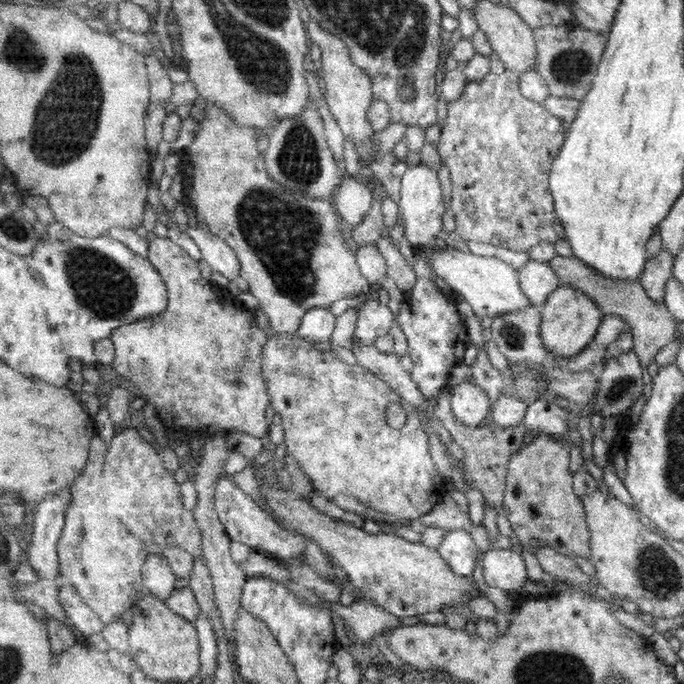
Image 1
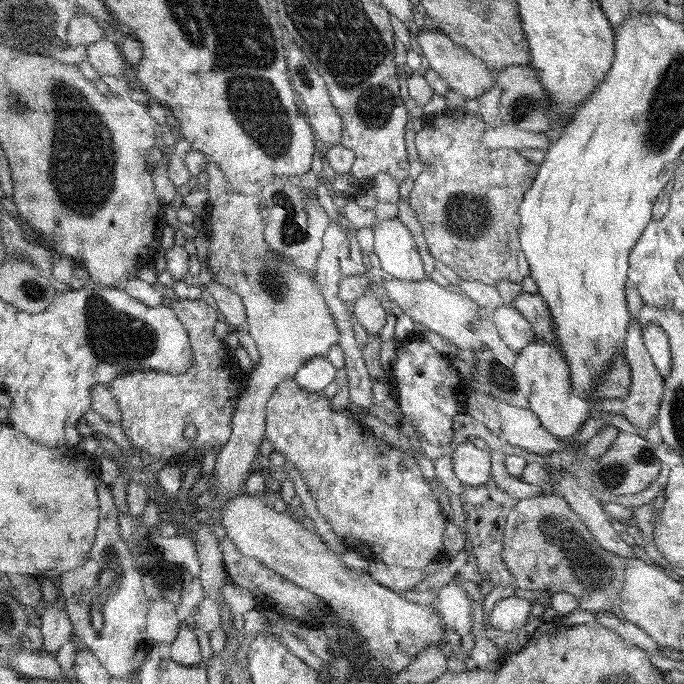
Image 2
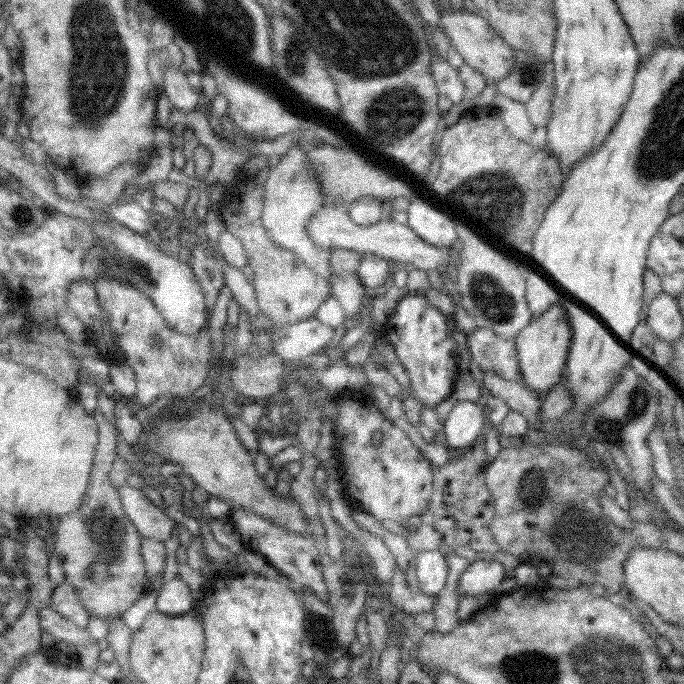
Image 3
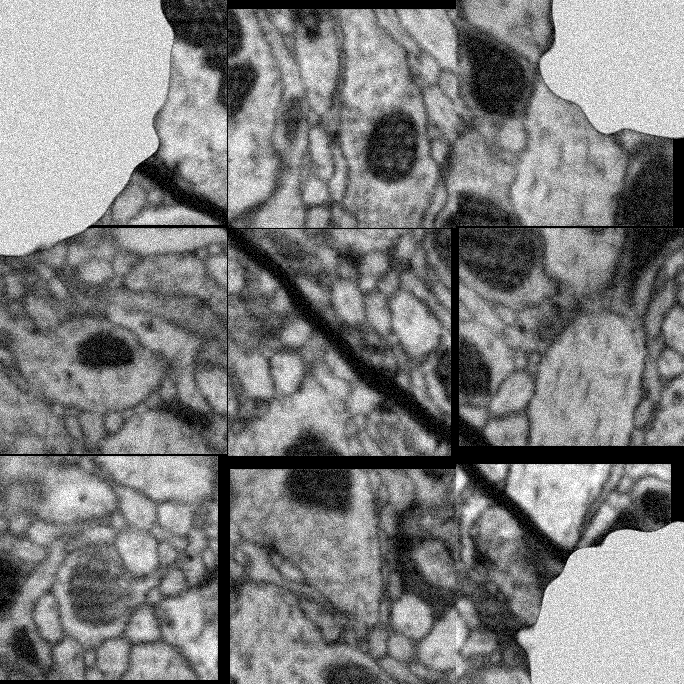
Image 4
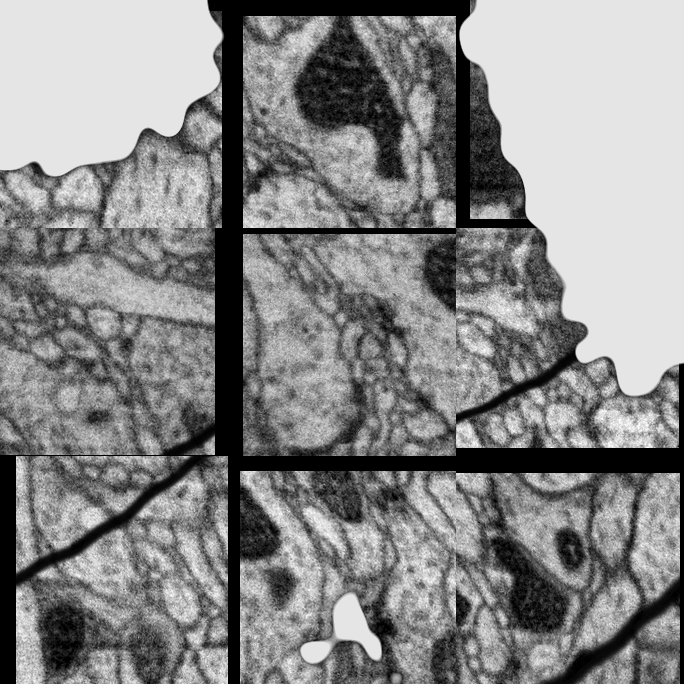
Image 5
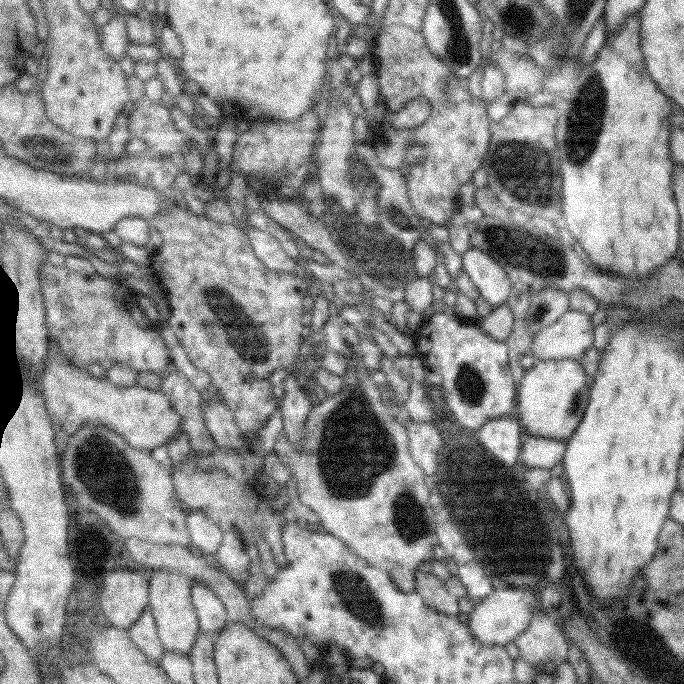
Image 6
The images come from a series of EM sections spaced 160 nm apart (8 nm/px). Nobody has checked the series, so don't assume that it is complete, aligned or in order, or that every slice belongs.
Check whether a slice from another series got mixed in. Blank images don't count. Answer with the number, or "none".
none

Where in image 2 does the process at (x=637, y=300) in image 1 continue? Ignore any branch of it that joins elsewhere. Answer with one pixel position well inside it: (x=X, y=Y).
(x=535, y=308)

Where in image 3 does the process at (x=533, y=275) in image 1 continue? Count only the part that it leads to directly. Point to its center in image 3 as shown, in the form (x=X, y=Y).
(x=542, y=294)

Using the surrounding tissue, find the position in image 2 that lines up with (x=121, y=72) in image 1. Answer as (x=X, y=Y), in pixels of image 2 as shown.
(x=126, y=125)

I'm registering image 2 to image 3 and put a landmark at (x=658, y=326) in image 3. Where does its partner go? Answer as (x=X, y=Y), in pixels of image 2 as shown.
(x=656, y=358)

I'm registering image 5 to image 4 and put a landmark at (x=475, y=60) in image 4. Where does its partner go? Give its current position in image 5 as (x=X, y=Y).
(x=523, y=579)

